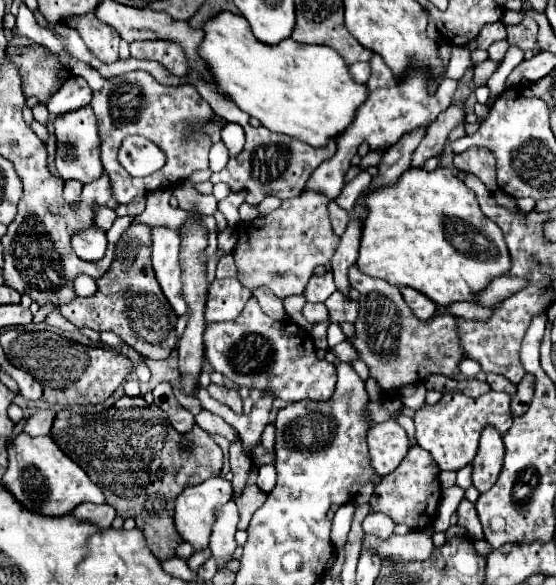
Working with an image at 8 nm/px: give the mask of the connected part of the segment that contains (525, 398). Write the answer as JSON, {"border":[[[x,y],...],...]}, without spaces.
{"border":[[[526,375],[526,377],[522,379],[522,383],[518,385],[516,395],[512,397],[512,413],[514,413],[514,415],[522,415],[522,413],[526,413],[526,407],[530,405],[533,393],[532,377]]]}

